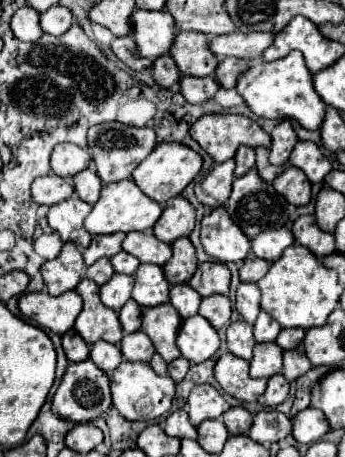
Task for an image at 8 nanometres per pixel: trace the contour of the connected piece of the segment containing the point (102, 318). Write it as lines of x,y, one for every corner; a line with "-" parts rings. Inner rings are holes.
85,278
75,288
83,298
83,310
75,320
75,330
83,336
83,340
91,346
97,340
105,340
111,344
119,344
123,338
123,330
117,318
117,312
103,306
99,300
99,286

